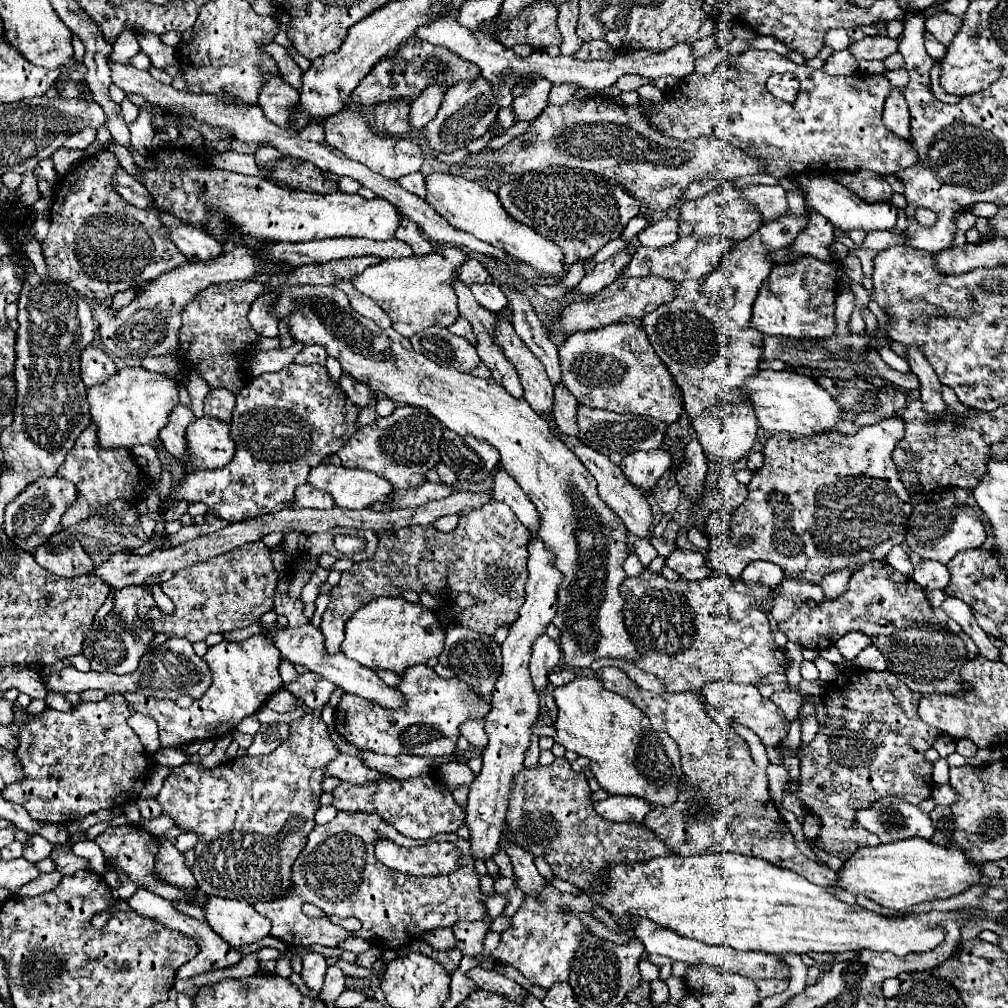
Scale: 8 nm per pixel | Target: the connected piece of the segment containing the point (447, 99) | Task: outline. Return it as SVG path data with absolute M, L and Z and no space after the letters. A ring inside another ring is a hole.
M482 76L472 84L460 82L452 88L448 88L434 120L428 122L426 128L424 128L428 148L436 150L436 152L444 152L444 154L450 154L454 150L464 150L472 140L480 138L484 132L488 132L490 124L496 120L498 110L500 108L494 102L492 86Z

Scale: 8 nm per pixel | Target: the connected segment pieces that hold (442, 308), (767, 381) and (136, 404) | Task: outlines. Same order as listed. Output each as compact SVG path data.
M442 246L428 256L382 260L380 264L368 266L360 276L352 280L352 284L390 316L398 334L410 338L428 326L450 326L456 322L460 314L456 308L456 294L452 292L452 280L458 278L456 272L464 260L468 260L468 254L460 248Z
M760 370L756 376L752 376L752 380L744 382L742 390L746 392L748 402L756 412L758 426L770 434L790 432L810 436L834 428L842 418L842 408L828 392L824 392L824 388L816 384L814 378L790 370Z
M126 366L126 368L118 370L114 376L110 376L104 384L88 388L88 402L90 402L92 422L98 426L100 446L104 446L104 448L116 448L116 446L132 448L136 444L150 444L152 440L158 438L158 432L168 424L168 416L170 416L172 408L176 404L180 404L178 382L168 378L166 374L150 372L142 366Z

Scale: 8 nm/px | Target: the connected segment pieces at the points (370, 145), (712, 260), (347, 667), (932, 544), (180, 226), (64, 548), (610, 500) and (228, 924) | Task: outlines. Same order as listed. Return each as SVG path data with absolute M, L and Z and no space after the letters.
M352 106L352 108L344 108L338 114L328 116L328 120L324 122L324 132L326 132L326 142L344 152L350 160L356 160L364 166L368 166L372 172L378 172L390 180L398 180L404 174L412 174L418 172L422 162L424 162L424 154L420 150L418 144L414 144L412 140L404 140L404 138L386 138L386 136L378 136L374 132L374 128L368 124L366 120L368 110Z
M694 234L680 238L676 244L666 246L666 248L644 248L644 246L640 246L634 252L626 270L622 272L622 276L662 276L662 278L670 278L676 282L682 282L686 278L702 278L702 276L710 274L720 264L724 252L732 246L734 244L724 240L724 238L696 240Z
M306 624L306 626L300 626L300 628L276 628L272 630L272 636L274 636L274 646L282 652L282 658L292 662L292 664L302 664L306 666L310 672L316 672L320 676L324 676L326 680L334 682L336 686L340 686L344 692L348 694L358 694L366 700L372 700L384 708L402 708L404 706L404 696L398 692L398 690L392 690L390 686L386 686L374 670L370 668L364 668L362 664L356 664L354 660L346 658L342 652L338 654L328 654L324 652L324 634L314 628L312 624Z
M946 492L936 502L922 502L914 506L912 516L908 520L908 532L906 542L908 546L920 556L928 560L936 560L940 564L946 564L956 552L978 548L986 542L986 526L982 518L976 514L976 510L968 504L958 504L952 492Z
M160 212L160 222L168 228L168 238L188 260L212 260L222 254L220 242L206 232L200 232L200 228L192 228L192 224L176 220L170 212Z
M66 530L56 532L46 544L34 552L34 560L40 568L62 578L76 578L94 572L90 556L84 552L82 544Z
M542 414L542 418L544 420L548 420L548 426L550 426L550 432L558 438L558 440L562 440L576 456L578 456L578 460L588 468L588 472L596 478L596 482L598 482L598 496L600 496L600 500L604 500L620 518L622 518L622 522L626 524L626 528L628 528L628 532L630 534L634 534L634 536L646 536L650 542L652 542L652 546L658 550L658 554L660 556L664 556L664 558L668 558L670 556L670 552L672 550L676 550L676 544L674 542L670 542L670 540L664 540L664 538L654 538L652 534L650 534L650 526L652 526L652 512L650 512L650 504L646 502L646 498L624 478L624 474L622 474L622 470L616 466L616 464L612 464L604 454L600 454L600 452L594 452L592 448L588 448L588 446L584 446L578 438L574 438L574 436L560 436L560 432L556 432L556 422L554 422L554 418L552 416L544 416Z
M208 896L208 902L204 902L202 910L212 930L234 948L254 944L270 934L270 920L260 916L244 900Z

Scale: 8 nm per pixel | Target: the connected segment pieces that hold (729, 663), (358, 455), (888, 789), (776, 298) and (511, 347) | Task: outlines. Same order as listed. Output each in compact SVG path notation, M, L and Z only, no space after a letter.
M644 570L636 578L626 578L620 586L620 594L626 600L624 622L636 644L640 658L636 666L644 672L658 676L668 692L700 692L708 682L732 680L742 684L756 684L770 672L786 674L786 656L772 638L768 614L758 606L762 600L772 600L774 592L764 586L744 584L740 578L710 576L698 582L684 578L670 582L660 574Z
M398 406L390 416L378 418L374 424L362 428L336 454L342 456L344 468L362 468L386 478L394 488L410 488L426 482L426 472L436 466L438 442L442 436L440 422L422 408Z
M846 668L834 682L824 686L824 708L826 708L826 726L820 726L816 738L810 744L798 748L800 758L800 778L788 782L784 794L794 794L804 806L816 814L822 822L818 848L848 860L862 846L878 846L876 836L866 828L854 828L856 812L882 800L884 796L900 796L908 804L920 804L932 796L932 764L926 760L926 750L936 742L938 730L924 724L918 716L920 698L908 686L904 686L892 672L870 672L862 668Z
M802 256L792 264L776 264L770 278L758 292L753 311L752 324L756 330L768 336L784 338L820 338L832 336L836 332L834 320L834 300L838 294L838 266Z
M498 316L498 324L492 336L494 336L494 342L500 346L500 350L504 352L506 360L514 364L520 384L524 388L524 400L534 408L534 412L550 414L554 386L548 380L542 362L520 340L510 320Z

